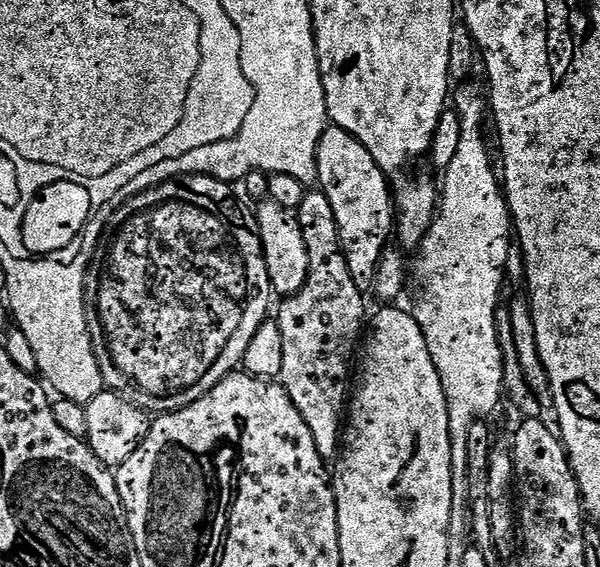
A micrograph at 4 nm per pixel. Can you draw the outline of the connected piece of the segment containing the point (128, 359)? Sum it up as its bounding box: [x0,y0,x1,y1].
[86,176,274,414]

